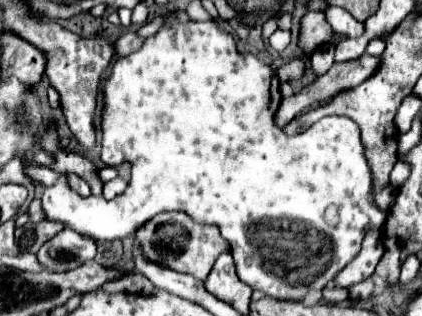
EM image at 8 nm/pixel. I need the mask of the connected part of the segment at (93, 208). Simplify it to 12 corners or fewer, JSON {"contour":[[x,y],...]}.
{"contour":[[215,22],[115,60],[107,166],[45,220],[217,224],[239,278],[325,288],[385,222],[359,126],[273,124],[279,78]]}

